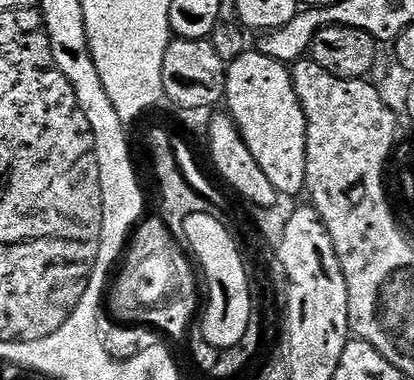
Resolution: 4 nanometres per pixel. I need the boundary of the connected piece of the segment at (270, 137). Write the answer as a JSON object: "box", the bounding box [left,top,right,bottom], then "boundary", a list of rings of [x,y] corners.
{"box":[226,51,306,197],"boundary":[[[249,51],[227,66],[228,82],[226,83],[226,109],[236,126],[240,129],[246,147],[250,147],[250,155],[266,171],[266,179],[276,189],[277,194],[296,197],[306,189],[306,118],[292,85],[292,74],[289,66],[282,61],[270,59],[265,53]]]}

